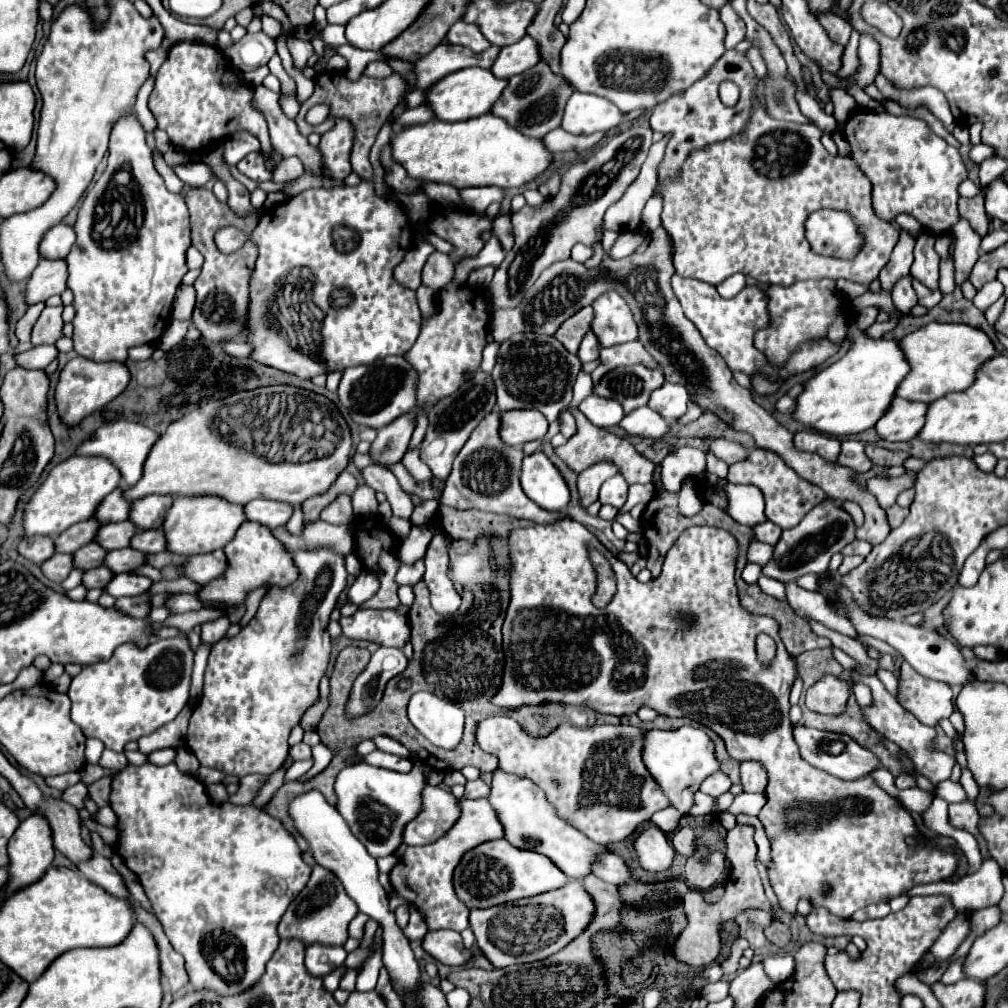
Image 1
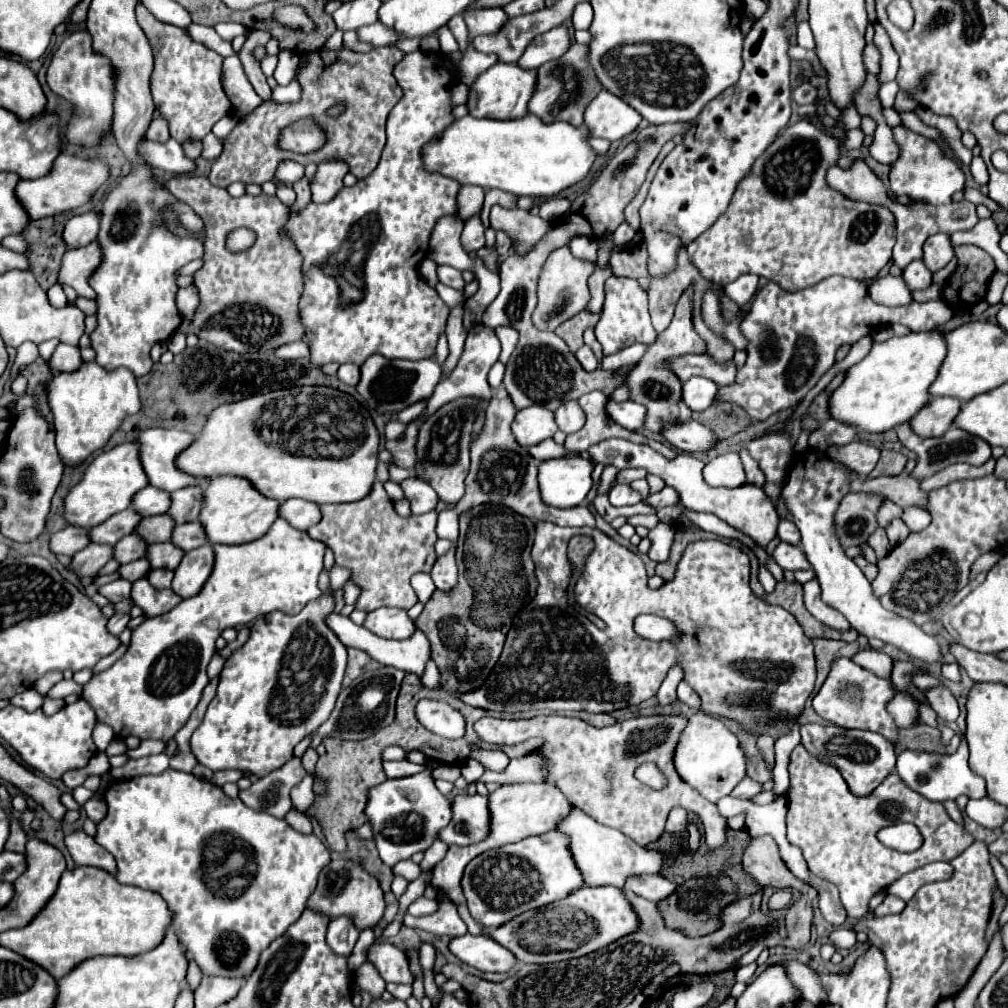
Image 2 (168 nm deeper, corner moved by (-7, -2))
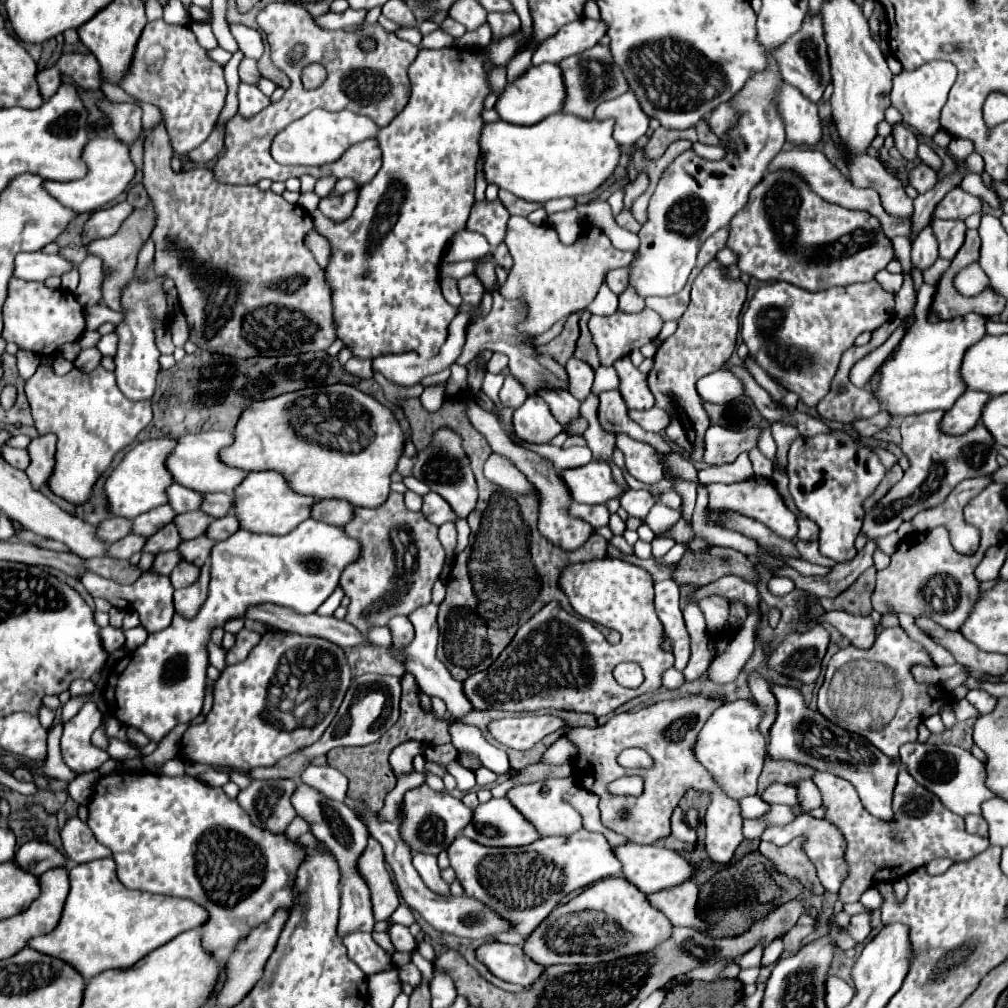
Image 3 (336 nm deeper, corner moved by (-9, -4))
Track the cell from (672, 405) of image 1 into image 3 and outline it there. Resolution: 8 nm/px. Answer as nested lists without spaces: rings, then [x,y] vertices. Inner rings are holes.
[[[718,369],[698,379],[696,391],[704,403],[730,403],[742,395],[742,385],[730,371]]]

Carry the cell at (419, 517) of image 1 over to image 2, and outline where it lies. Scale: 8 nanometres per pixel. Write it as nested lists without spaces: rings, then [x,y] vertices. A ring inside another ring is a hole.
[[[380,481],[374,483],[372,493],[362,501],[322,505],[322,521],[308,529],[310,537],[316,537],[334,551],[336,565],[350,569],[350,581],[360,587],[356,609],[374,611],[378,607],[410,609],[418,603],[418,597],[410,585],[414,573],[430,573],[436,561],[436,511],[426,515],[400,517],[394,503],[384,491]]]

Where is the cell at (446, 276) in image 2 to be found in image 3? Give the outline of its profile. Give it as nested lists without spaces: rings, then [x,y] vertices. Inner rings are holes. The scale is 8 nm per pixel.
[[[468,275],[464,279],[458,281],[458,289],[460,289],[460,295],[464,299],[464,303],[468,305],[480,305],[480,299],[482,299],[482,293],[484,293],[484,285],[480,283],[478,277],[474,275]]]

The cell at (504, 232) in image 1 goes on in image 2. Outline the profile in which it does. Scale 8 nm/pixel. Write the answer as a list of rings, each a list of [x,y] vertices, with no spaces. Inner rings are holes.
[[[498,231],[498,233],[496,233],[496,253],[498,253],[498,255],[508,255],[510,249],[512,249],[510,237],[508,237],[506,233]]]

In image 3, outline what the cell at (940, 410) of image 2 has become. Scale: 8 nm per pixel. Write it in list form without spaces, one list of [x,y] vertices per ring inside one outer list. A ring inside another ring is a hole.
[[[966,391],[954,407],[950,407],[942,421],[940,421],[940,431],[946,435],[962,435],[974,427],[980,419],[980,411],[984,403],[988,401],[988,395],[982,391]]]

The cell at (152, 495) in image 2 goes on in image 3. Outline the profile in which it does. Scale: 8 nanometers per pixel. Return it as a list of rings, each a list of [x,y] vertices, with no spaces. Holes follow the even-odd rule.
[[[170,485],[166,489],[166,497],[168,497],[168,505],[176,511],[176,513],[186,513],[186,511],[196,511],[200,501],[202,501],[202,495],[198,495],[196,491],[192,489],[186,489],[182,485]]]

